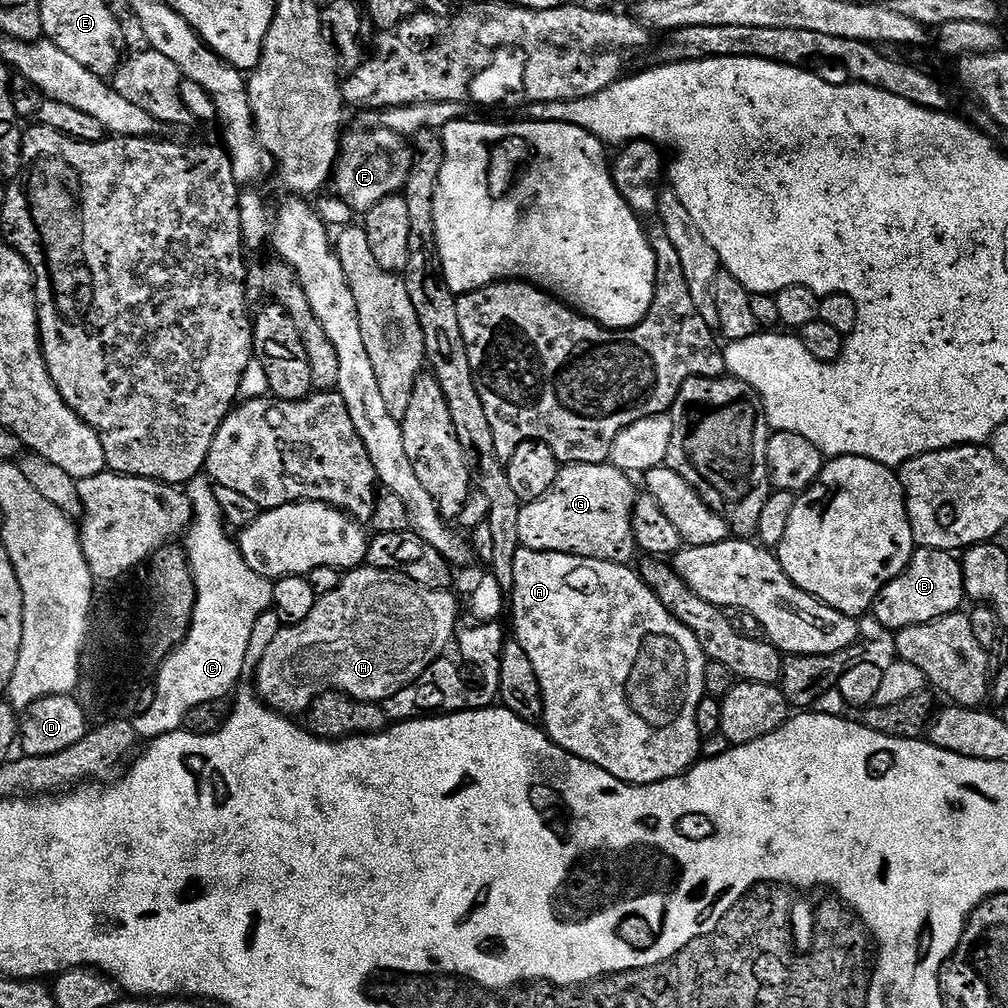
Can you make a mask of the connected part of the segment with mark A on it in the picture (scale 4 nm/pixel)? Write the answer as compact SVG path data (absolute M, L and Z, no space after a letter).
M521 547L514 558L514 590L510 595L510 616L512 624L516 627L514 638L526 650L530 663L534 665L534 674L538 674L538 682L542 686L544 699L543 731L547 732L557 746L606 770L606 774L614 774L627 784L657 784L687 772L693 764L697 763L702 752L702 737L698 730L696 715L698 706L704 695L704 665L706 657L698 638L694 638L692 631L678 618L670 614L666 606L650 590L639 571L633 570L628 564L615 564L609 560L595 560L571 556L561 552L535 552L529 548Z

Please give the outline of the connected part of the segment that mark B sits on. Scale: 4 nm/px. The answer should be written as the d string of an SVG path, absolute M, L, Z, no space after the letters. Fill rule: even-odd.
M917 547L902 574L882 586L870 612L871 615L876 615L876 620L882 627L889 628L889 633L895 634L903 628L922 626L926 622L934 622L959 612L965 607L963 604L966 604L966 597L959 559L946 550Z

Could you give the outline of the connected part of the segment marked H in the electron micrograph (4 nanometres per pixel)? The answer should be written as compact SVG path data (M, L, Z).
M361 566L351 569L341 579L338 590L317 599L310 618L301 624L281 627L278 638L266 646L262 662L254 670L254 691L268 707L289 718L307 713L319 696L327 692L343 692L351 700L380 704L398 690L410 686L423 672L445 655L448 643L453 643L458 632L456 619L460 608L453 593L438 588L427 588L406 574L385 568Z

